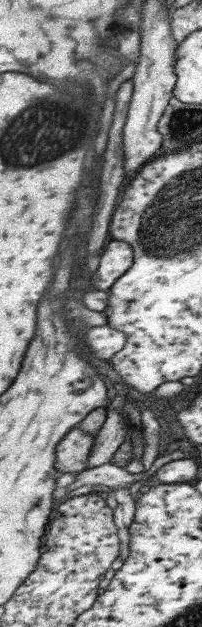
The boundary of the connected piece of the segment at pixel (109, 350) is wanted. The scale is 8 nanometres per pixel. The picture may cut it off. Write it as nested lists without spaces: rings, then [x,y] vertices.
[[[110,325],[92,327],[83,336],[96,358],[111,359],[128,344],[128,335]]]

